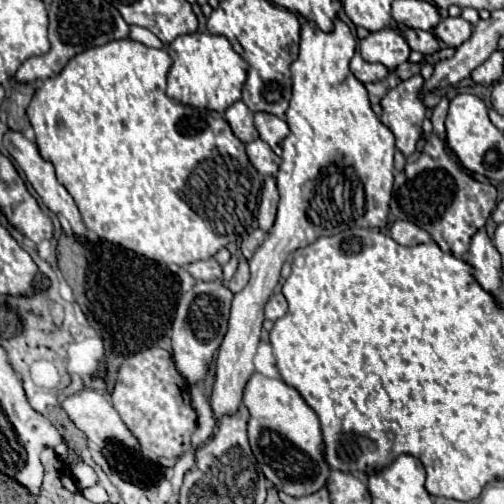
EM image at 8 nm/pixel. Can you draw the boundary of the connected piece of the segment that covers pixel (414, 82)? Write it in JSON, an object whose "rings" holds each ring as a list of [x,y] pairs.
{"rings":[[[415,75],[401,81],[395,89],[389,89],[381,99],[381,123],[389,127],[395,135],[395,145],[403,155],[415,151],[415,143],[421,137],[421,123],[425,117],[425,107],[421,101],[423,77]]]}

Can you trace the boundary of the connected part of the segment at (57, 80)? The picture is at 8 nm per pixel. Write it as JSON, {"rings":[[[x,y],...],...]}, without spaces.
{"rings":[[[133,39],[109,41],[101,47],[91,47],[83,53],[75,55],[57,77],[43,81],[43,85],[35,91],[35,95],[27,107],[27,117],[29,117],[29,123],[35,131],[35,143],[39,147],[41,157],[45,161],[53,163],[55,173],[57,173],[57,181],[73,195],[87,229],[95,231],[99,235],[99,239],[119,245],[119,247],[125,247],[125,249],[129,249],[137,255],[143,255],[151,261],[165,263],[165,265],[175,263],[179,267],[185,267],[193,261],[211,259],[221,247],[235,243],[237,235],[241,235],[251,225],[253,211],[257,207],[259,191],[263,185],[263,177],[249,163],[249,159],[245,155],[245,145],[233,135],[229,123],[225,119],[221,119],[221,115],[217,111],[189,107],[189,105],[169,99],[165,95],[165,79],[167,79],[169,69],[171,69],[171,57],[167,51],[147,47],[147,45],[137,43]]]}

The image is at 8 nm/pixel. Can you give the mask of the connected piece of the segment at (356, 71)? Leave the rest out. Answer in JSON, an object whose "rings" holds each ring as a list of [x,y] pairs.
{"rings":[[[355,53],[351,59],[351,73],[361,83],[369,83],[369,81],[383,81],[387,77],[389,69],[381,63],[367,63],[359,53]]]}

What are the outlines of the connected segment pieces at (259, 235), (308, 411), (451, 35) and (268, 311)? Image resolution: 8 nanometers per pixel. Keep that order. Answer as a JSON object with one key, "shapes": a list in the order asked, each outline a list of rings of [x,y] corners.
{"shapes":[[[[255,227],[251,233],[247,233],[245,235],[245,239],[241,241],[241,253],[247,257],[247,259],[251,259],[251,253],[255,253],[255,249],[263,243],[263,237],[265,237],[265,233],[259,229],[259,227]]],[[[253,373],[245,385],[243,405],[249,409],[249,443],[265,477],[285,493],[303,497],[325,487],[329,465],[323,461],[323,439],[315,411],[299,391],[281,379]]],[[[445,17],[435,29],[433,29],[435,37],[447,45],[447,47],[453,47],[457,49],[459,45],[463,45],[471,33],[473,33],[473,27],[471,23],[467,23],[463,17]]],[[[275,293],[265,305],[265,319],[275,321],[275,319],[283,317],[285,313],[287,313],[287,301],[285,301],[285,297],[281,293]]]]}

